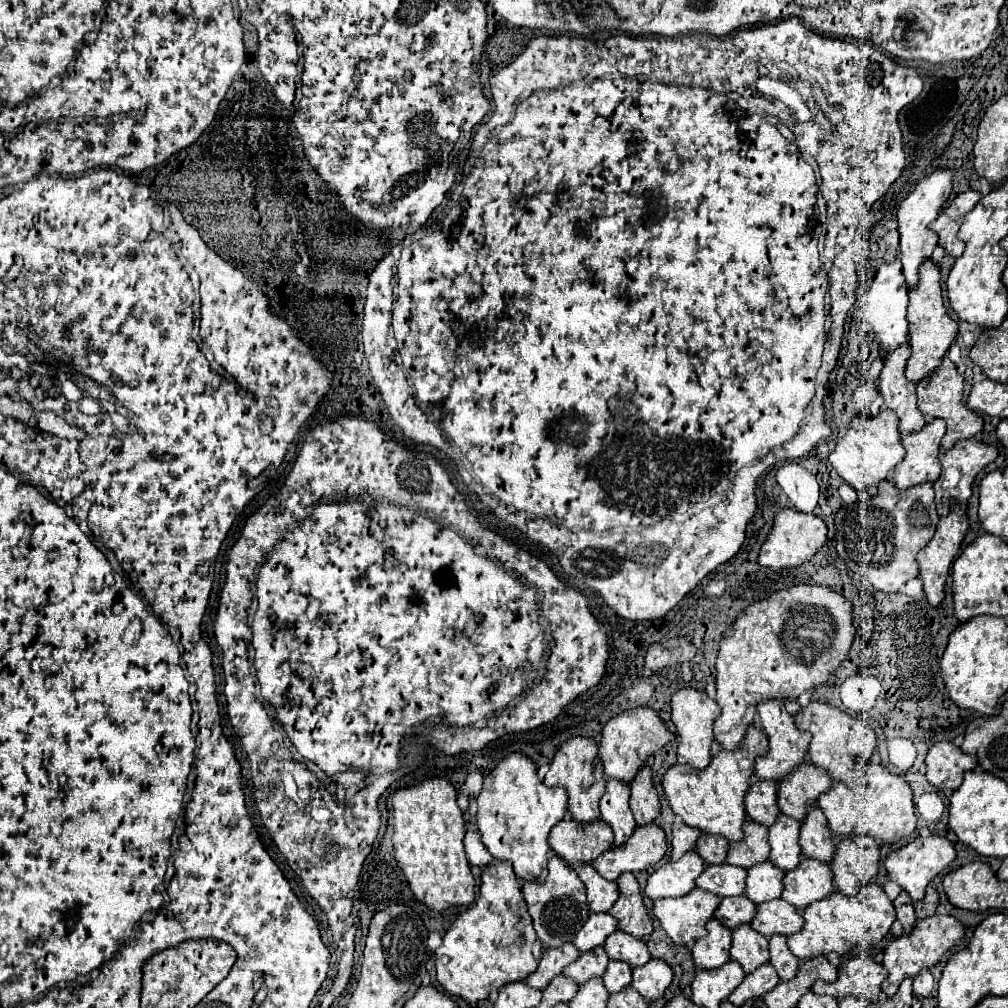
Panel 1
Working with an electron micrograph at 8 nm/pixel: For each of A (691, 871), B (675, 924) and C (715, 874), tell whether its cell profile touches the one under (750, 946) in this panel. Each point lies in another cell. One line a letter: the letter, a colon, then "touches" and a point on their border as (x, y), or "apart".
A: apart
B: apart
C: apart

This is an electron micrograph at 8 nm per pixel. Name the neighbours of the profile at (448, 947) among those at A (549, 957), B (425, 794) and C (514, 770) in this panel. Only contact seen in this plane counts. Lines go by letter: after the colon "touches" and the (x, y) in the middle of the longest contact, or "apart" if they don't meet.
A: touches (536, 967)
B: touches (474, 899)
C: touches (511, 867)

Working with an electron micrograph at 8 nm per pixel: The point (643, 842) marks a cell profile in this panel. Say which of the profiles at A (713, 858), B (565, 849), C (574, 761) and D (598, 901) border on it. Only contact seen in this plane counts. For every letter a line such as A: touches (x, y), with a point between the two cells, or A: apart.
A: apart
B: touches (602, 854)
C: apart
D: touches (601, 876)

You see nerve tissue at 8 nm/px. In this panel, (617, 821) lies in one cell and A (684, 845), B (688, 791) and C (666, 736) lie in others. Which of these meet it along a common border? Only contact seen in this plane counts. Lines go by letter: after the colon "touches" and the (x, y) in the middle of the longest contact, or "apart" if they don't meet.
A: apart
B: apart
C: touches (618, 781)

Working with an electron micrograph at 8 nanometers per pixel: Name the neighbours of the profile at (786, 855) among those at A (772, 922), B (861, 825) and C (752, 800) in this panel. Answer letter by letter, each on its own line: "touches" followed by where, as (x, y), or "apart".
A: apart
B: apart
C: touches (776, 820)

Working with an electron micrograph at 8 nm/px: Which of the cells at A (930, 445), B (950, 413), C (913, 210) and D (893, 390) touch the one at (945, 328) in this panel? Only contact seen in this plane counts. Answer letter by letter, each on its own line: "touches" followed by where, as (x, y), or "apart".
A: apart
B: touches (933, 372)
C: touches (918, 275)
D: touches (906, 365)

